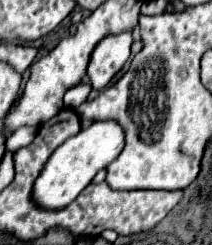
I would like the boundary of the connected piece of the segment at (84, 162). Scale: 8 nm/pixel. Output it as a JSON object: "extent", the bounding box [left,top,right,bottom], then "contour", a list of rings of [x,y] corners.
{"extent":[34,120,124,210],"contour":[[[98,120],[90,128],[80,130],[76,136],[68,138],[62,146],[58,146],[50,160],[46,162],[42,174],[34,184],[34,202],[46,210],[62,210],[70,204],[96,176],[98,170],[106,168],[124,148],[124,130],[116,120]]]}

